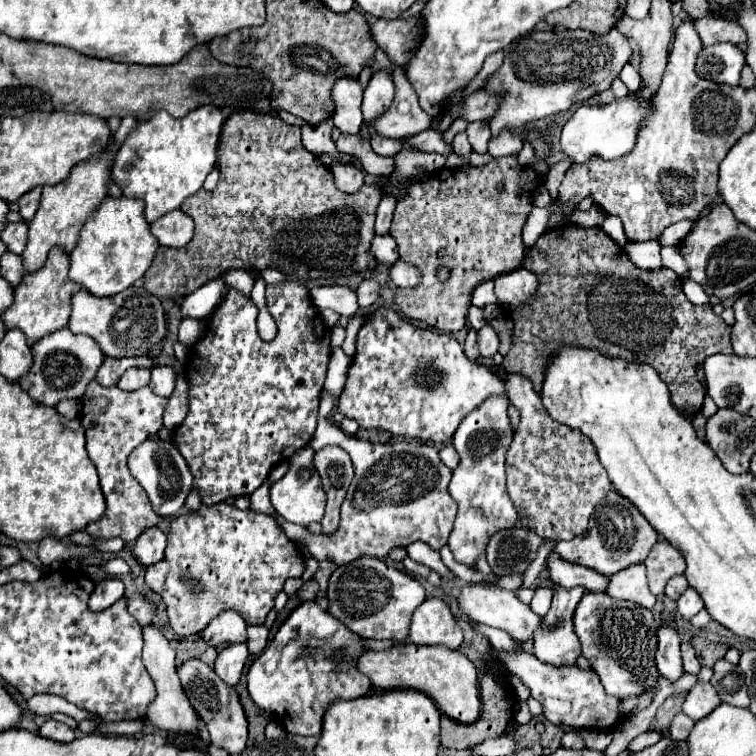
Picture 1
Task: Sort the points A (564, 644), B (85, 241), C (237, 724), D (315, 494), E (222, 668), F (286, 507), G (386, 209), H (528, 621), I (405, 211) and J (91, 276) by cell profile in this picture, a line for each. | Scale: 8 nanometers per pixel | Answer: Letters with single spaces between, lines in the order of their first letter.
A
B J
C
D F
E
G
H
I

